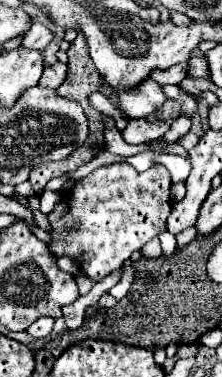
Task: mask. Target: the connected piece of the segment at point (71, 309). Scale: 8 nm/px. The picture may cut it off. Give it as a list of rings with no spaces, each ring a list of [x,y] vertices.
[[[115,271],[115,275],[107,275],[107,279],[101,279],[99,283],[95,283],[95,287],[87,293],[87,295],[81,295],[75,303],[71,305],[65,305],[63,307],[63,319],[65,319],[65,325],[67,329],[77,329],[81,327],[83,323],[83,315],[85,315],[85,309],[89,305],[95,305],[99,301],[99,297],[109,291],[121,277],[121,271]]]

